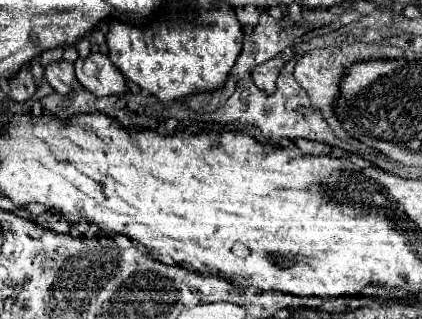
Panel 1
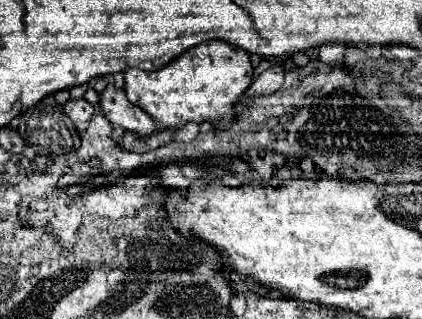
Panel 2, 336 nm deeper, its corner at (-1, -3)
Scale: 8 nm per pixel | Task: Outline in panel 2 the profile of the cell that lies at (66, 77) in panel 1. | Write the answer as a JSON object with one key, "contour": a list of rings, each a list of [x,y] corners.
{"contour":[[[85,98],[69,100],[69,102],[65,104],[65,114],[67,114],[75,124],[77,124],[77,122],[87,122],[87,120],[91,120],[93,112],[95,112],[95,106],[89,104]]]}

